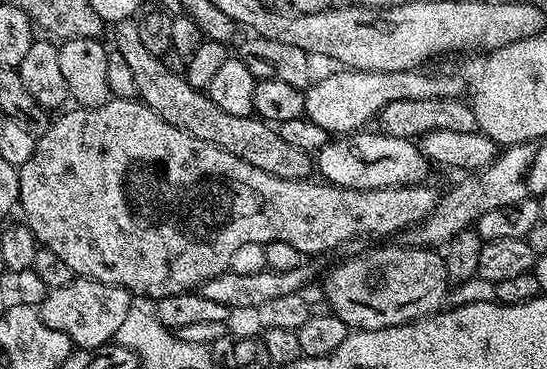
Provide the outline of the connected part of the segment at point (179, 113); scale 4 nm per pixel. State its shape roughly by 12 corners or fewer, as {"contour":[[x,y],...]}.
{"contour":[[135,18],[114,49],[139,102],[274,177],[308,179],[313,156],[255,114],[218,109],[150,53]]}

